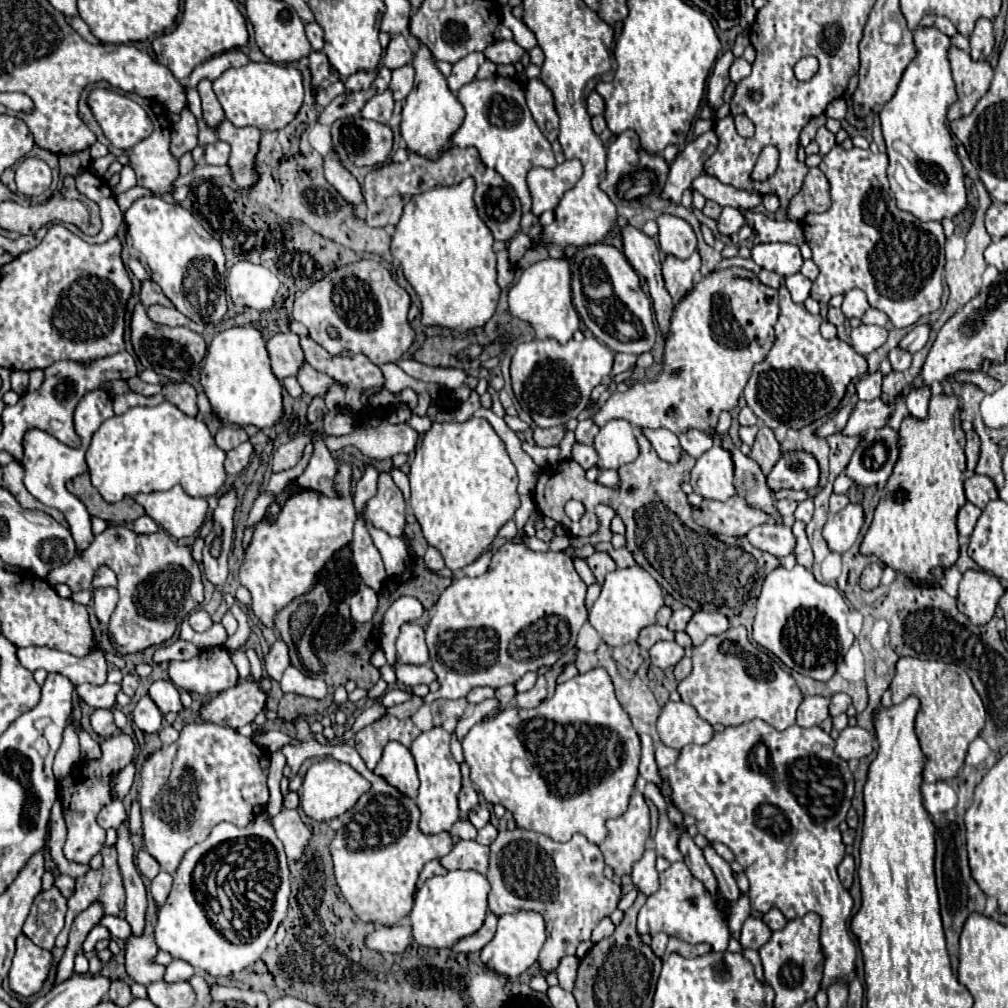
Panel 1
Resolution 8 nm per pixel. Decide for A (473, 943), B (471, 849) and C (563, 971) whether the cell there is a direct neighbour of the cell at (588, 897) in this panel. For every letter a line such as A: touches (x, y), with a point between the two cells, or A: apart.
A: touches (494, 913)
B: touches (489, 860)
C: touches (561, 958)

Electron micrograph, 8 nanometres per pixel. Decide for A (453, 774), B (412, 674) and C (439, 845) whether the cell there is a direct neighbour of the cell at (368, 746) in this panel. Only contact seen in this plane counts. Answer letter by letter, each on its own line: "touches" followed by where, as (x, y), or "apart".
A: touches (415, 738)
B: apart
C: touches (363, 760)

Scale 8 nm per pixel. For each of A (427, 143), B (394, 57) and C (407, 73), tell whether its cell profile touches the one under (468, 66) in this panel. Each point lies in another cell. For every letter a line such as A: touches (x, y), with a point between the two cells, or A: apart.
A: touches (449, 88)
B: apart
C: apart

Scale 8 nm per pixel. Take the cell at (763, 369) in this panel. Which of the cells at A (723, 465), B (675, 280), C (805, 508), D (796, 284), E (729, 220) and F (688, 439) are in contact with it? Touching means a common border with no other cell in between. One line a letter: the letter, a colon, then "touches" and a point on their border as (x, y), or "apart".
A: apart
B: apart
C: apart
D: touches (791, 296)
E: apart
F: apart

